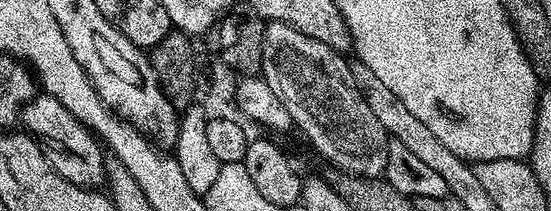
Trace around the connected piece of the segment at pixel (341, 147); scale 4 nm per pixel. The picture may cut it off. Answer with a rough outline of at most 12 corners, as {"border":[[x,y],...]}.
{"border":[[263,25],[265,82],[293,125],[355,176],[384,176],[389,135],[345,57]]}

